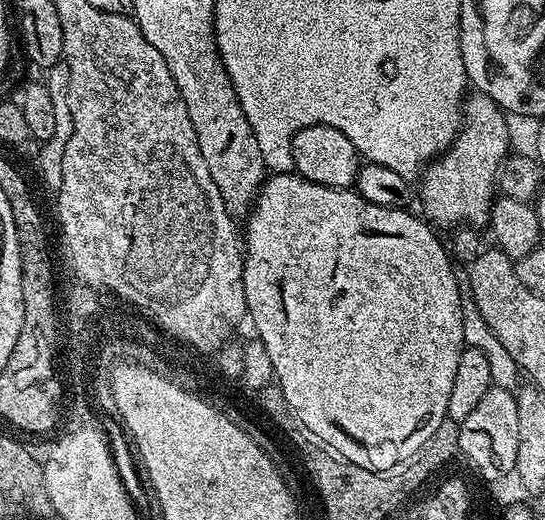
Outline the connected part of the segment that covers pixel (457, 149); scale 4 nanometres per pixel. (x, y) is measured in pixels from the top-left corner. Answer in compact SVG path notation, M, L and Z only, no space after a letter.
M473 92L464 99L463 121L456 138L440 157L424 167L420 175L421 206L425 209L424 217L434 227L464 224L469 228L481 228L488 223L499 186L501 165L511 154L505 118L506 111L486 94Z

